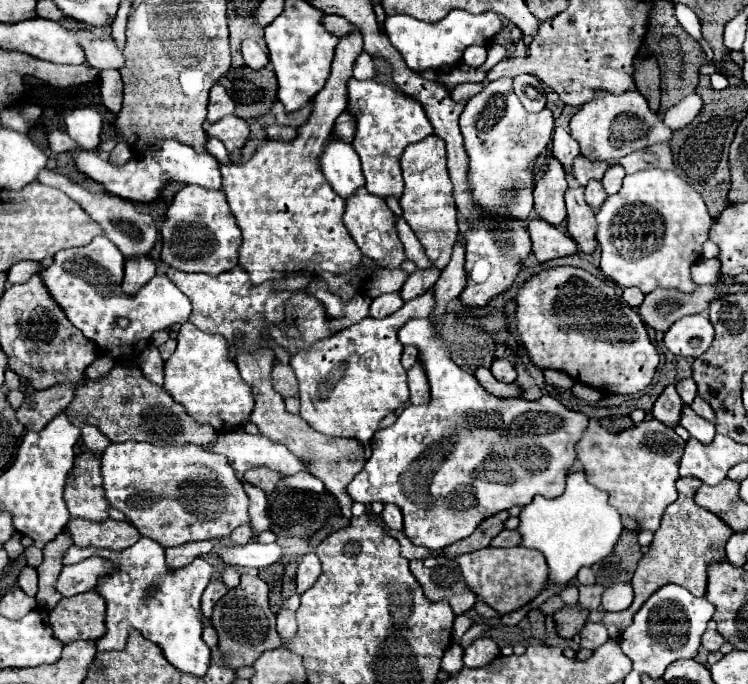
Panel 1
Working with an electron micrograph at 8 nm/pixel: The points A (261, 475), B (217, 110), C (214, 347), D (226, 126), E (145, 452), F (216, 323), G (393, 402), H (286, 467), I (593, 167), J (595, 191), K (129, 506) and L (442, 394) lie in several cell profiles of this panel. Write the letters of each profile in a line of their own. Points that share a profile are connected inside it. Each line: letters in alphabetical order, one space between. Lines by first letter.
A
B
C
D
E K
F
G
H
I
J
L

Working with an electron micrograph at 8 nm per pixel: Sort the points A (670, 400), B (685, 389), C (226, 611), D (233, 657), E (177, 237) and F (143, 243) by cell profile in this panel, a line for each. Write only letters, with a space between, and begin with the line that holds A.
A
B
C D
E
F

